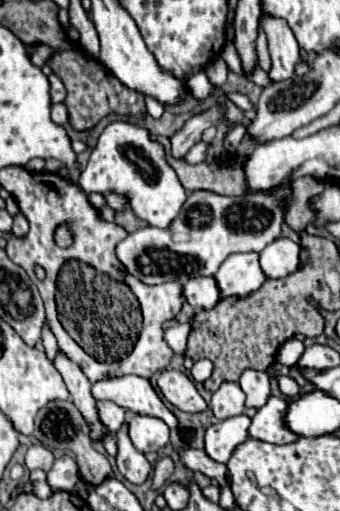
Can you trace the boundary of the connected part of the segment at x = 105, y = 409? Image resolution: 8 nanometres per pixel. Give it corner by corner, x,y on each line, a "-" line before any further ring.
101,400
101,402
97,402
97,410
99,410
101,422
103,422
111,432
117,432
117,430
125,424
125,414
127,414
127,410
121,410
121,406
117,406
115,402

